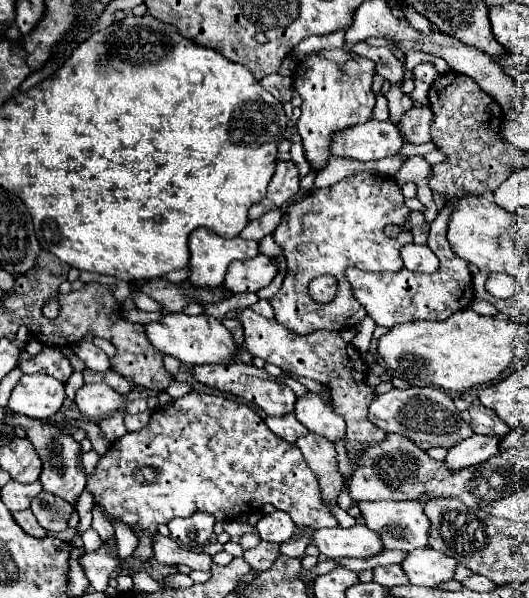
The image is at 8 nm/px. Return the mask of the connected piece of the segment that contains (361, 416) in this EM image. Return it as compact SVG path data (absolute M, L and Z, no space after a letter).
M251 308L237 312L237 320L243 326L245 348L253 356L259 356L265 362L271 362L293 374L313 378L331 390L335 412L341 414L347 422L347 454L353 464L355 464L355 454L363 450L363 446L371 442L379 442L387 436L367 418L367 408L375 398L373 388L365 384L367 366L363 364L361 354L353 348L353 344L345 344L339 332L321 330L315 334L307 334L307 338L299 338L297 334L291 334L285 326L281 326L277 320L267 320L261 314L253 312Z

